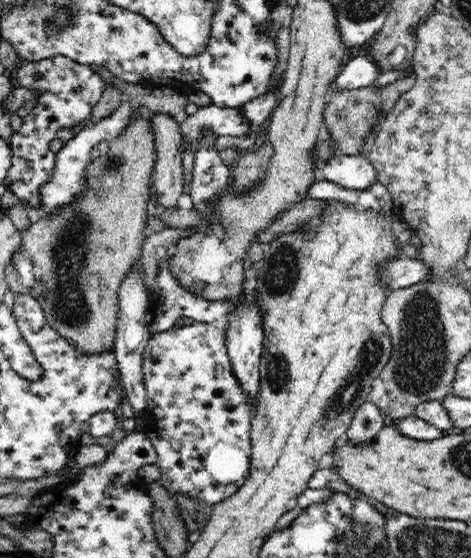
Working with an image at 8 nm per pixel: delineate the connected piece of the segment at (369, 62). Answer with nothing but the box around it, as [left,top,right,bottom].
[331,56,381,92]

